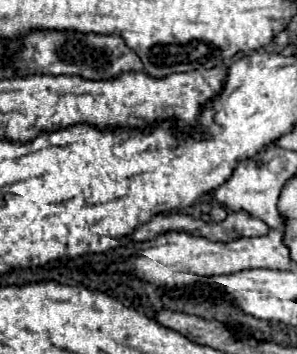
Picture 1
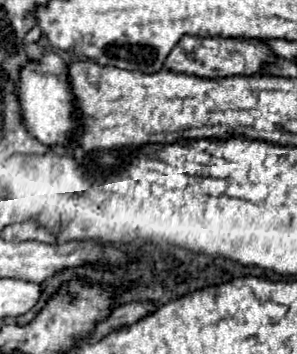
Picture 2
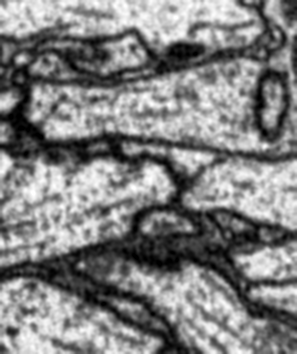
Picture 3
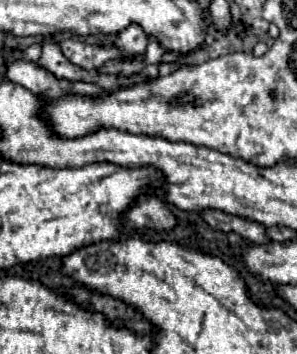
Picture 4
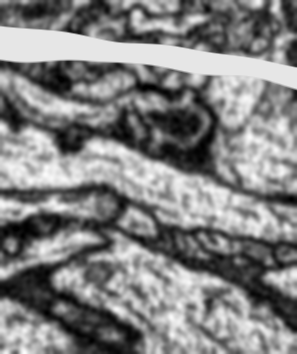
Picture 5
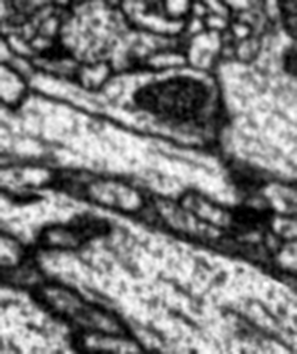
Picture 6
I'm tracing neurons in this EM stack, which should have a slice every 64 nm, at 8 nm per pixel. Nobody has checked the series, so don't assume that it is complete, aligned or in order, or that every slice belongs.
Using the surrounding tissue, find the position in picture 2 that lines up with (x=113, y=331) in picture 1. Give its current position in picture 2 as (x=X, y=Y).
(x=173, y=329)

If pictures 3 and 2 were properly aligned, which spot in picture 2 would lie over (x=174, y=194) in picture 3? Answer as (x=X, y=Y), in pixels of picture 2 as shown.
(x=113, y=201)

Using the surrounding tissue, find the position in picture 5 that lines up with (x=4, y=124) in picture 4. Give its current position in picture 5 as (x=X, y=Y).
(x=2, y=155)

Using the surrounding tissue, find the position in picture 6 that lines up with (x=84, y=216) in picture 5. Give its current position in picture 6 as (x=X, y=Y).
(x=75, y=199)

